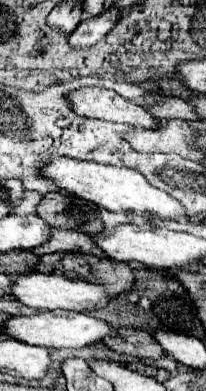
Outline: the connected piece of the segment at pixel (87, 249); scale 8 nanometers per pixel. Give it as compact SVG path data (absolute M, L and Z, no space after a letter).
M56 229L50 237L48 243L44 243L42 247L36 247L36 255L48 255L48 253L56 253L56 251L76 251L76 253L88 253L88 255L96 255L96 257L104 257L102 251L98 251L94 237L80 233L80 231L64 231L64 229Z

